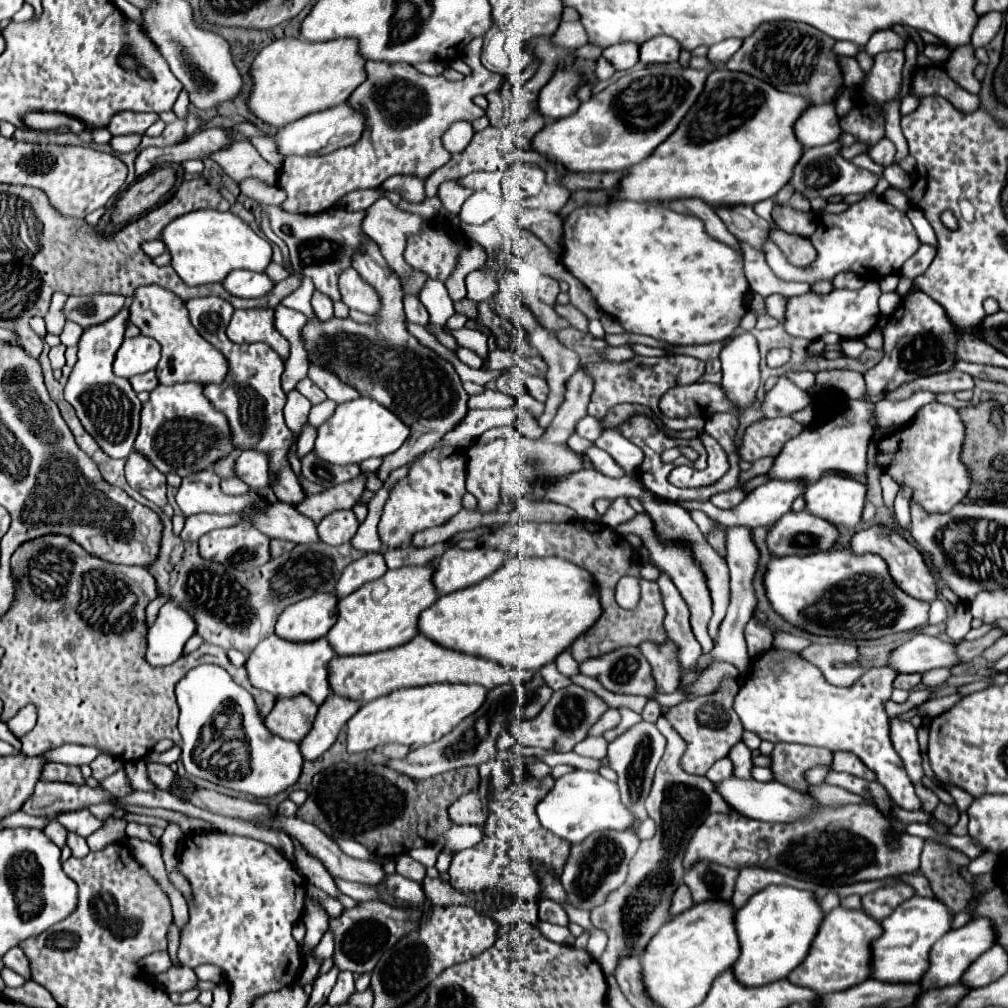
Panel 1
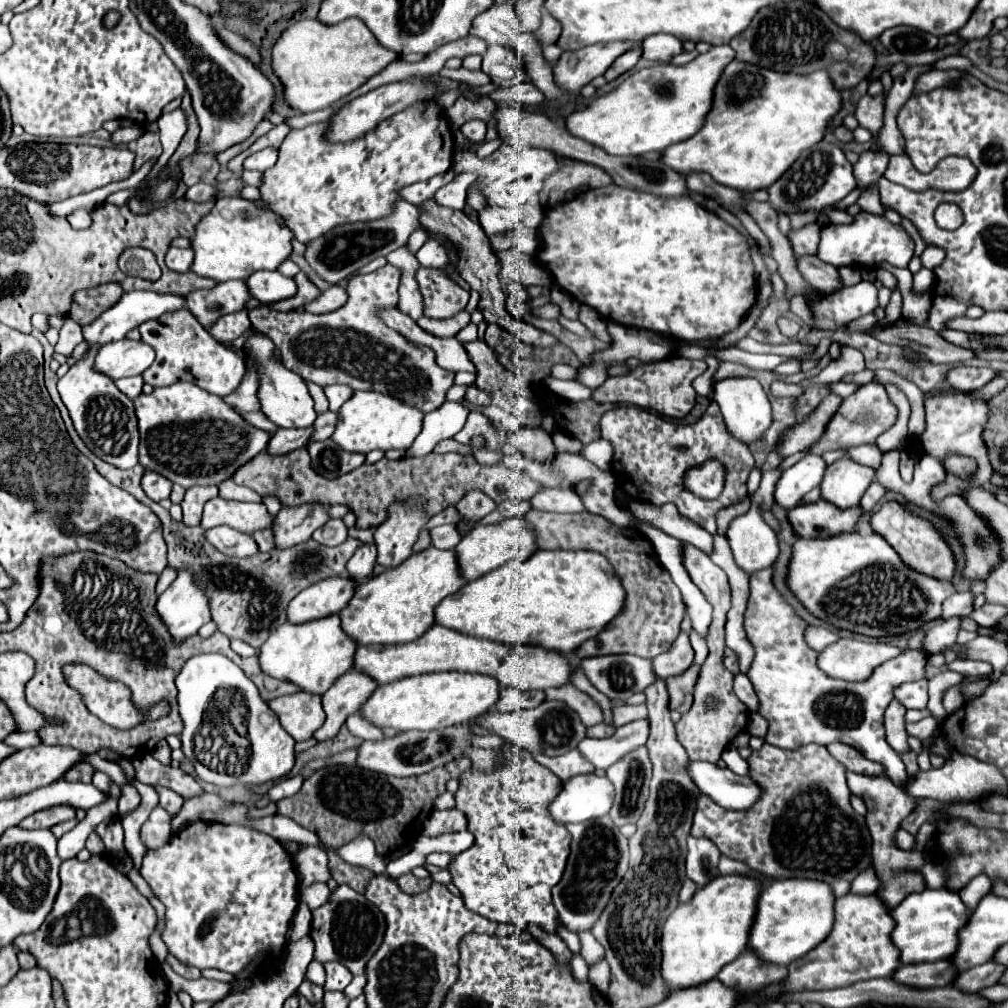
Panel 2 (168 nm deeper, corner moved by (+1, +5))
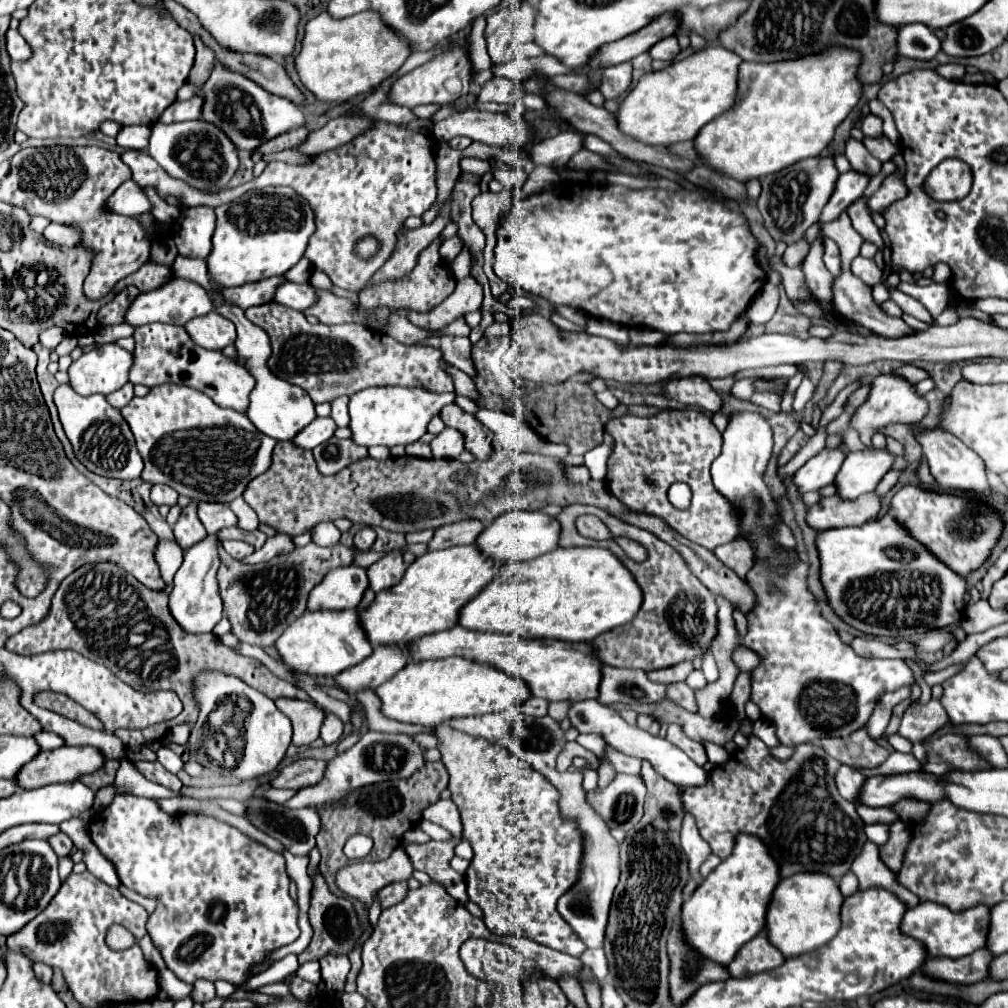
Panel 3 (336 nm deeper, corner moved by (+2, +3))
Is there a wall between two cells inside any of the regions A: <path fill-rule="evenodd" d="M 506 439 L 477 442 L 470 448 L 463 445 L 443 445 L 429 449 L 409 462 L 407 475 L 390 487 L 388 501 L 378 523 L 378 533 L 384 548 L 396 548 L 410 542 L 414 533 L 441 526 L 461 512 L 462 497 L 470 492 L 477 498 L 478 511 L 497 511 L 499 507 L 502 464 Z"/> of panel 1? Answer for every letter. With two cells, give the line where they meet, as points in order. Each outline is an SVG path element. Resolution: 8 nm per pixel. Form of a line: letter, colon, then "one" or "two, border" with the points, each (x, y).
A: two, border (467, 449), (465, 479), (467, 491)

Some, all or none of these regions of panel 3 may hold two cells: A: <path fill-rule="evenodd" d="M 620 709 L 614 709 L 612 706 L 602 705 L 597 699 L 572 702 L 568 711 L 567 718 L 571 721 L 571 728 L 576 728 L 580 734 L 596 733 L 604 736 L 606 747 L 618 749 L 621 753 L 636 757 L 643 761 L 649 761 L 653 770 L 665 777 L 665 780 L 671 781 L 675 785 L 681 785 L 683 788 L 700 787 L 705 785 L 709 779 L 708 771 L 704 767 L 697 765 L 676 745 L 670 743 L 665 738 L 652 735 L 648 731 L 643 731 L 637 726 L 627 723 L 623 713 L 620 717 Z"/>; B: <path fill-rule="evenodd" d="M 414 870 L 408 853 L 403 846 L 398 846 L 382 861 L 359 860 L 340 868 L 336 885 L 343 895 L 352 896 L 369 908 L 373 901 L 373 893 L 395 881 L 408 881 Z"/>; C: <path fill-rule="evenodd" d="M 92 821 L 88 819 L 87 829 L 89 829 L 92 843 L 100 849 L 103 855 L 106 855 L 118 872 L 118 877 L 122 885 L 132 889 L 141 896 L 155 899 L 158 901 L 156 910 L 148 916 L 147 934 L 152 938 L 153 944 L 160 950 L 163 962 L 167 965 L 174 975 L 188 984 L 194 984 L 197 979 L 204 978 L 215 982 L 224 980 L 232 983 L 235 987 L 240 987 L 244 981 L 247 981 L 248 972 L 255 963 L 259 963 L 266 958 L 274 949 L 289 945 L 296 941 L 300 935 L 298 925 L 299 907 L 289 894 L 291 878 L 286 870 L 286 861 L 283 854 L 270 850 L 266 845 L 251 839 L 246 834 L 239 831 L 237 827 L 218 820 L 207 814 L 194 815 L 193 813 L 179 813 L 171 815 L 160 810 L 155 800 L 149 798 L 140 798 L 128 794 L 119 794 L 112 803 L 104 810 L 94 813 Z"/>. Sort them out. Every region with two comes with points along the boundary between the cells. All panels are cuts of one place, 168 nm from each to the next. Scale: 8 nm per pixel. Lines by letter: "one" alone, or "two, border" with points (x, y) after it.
A: one
B: one
C: one

